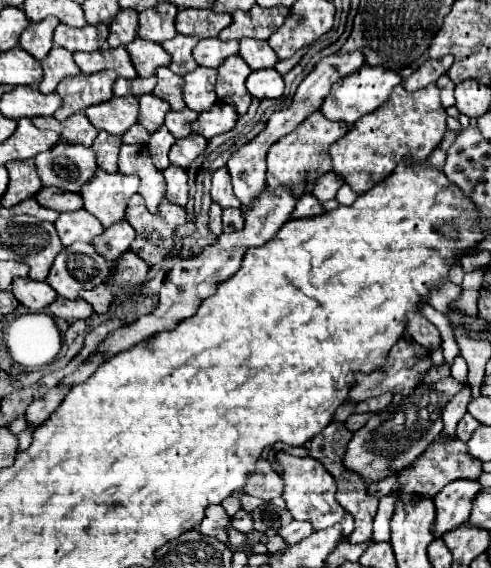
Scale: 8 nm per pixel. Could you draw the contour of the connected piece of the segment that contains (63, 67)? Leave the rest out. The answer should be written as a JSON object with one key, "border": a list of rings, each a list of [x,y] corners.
{"border":[[[52,47],[50,53],[40,61],[40,65],[44,69],[44,77],[38,87],[42,93],[54,93],[60,79],[80,73],[78,65],[72,59],[72,53],[62,47]]]}

